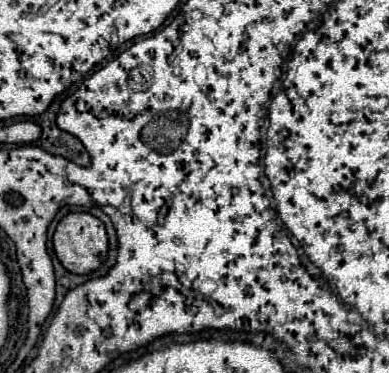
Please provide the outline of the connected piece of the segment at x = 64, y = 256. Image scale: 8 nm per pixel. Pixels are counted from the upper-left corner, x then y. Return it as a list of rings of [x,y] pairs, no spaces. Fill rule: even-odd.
[[[71,212],[65,218],[61,218],[61,222],[55,228],[53,234],[53,250],[59,258],[59,262],[63,264],[63,268],[67,268],[73,274],[89,274],[93,270],[99,268],[99,264],[105,260],[107,256],[107,232],[103,222],[87,212]]]

